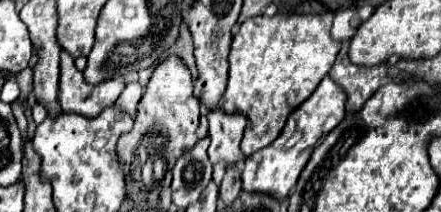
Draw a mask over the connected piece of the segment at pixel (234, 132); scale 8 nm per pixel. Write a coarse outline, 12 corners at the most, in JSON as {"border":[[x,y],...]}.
{"border":[[209,110],[211,162],[243,162],[247,118]]}

